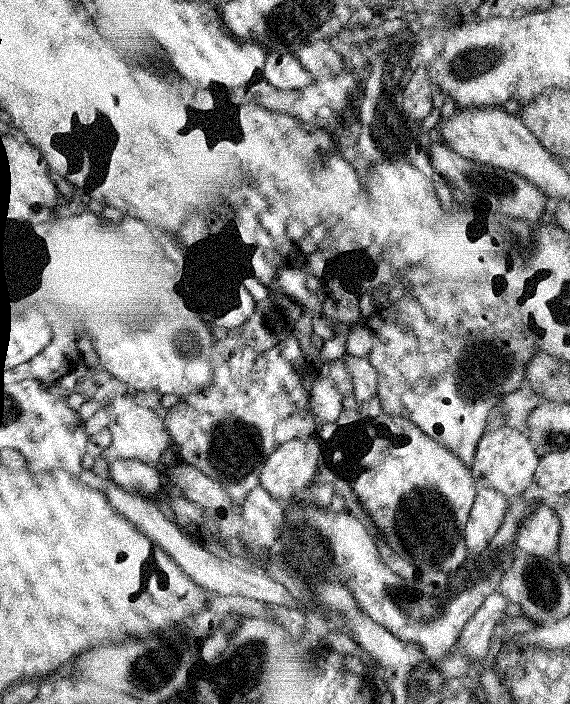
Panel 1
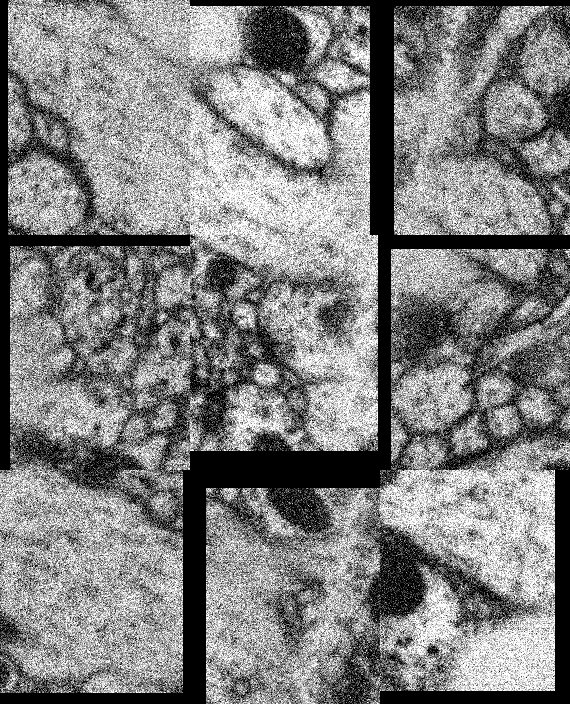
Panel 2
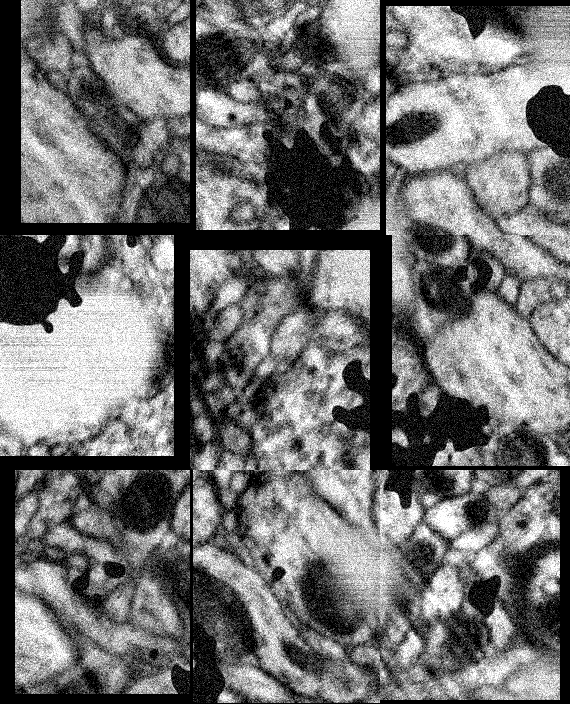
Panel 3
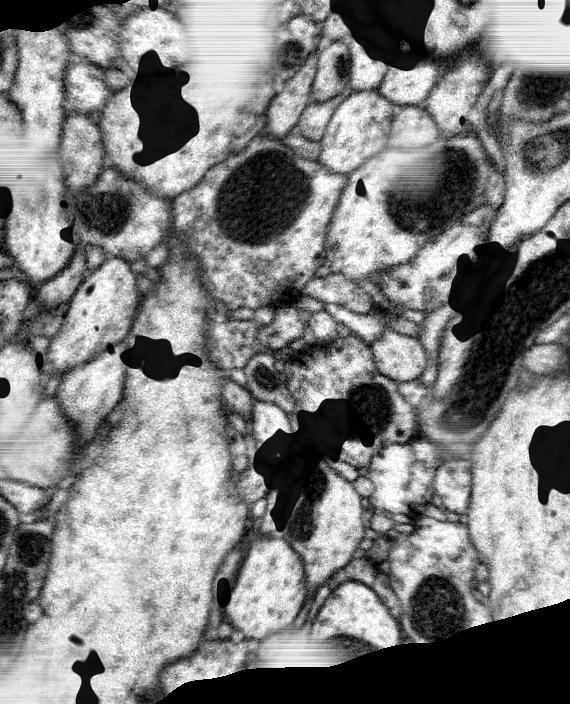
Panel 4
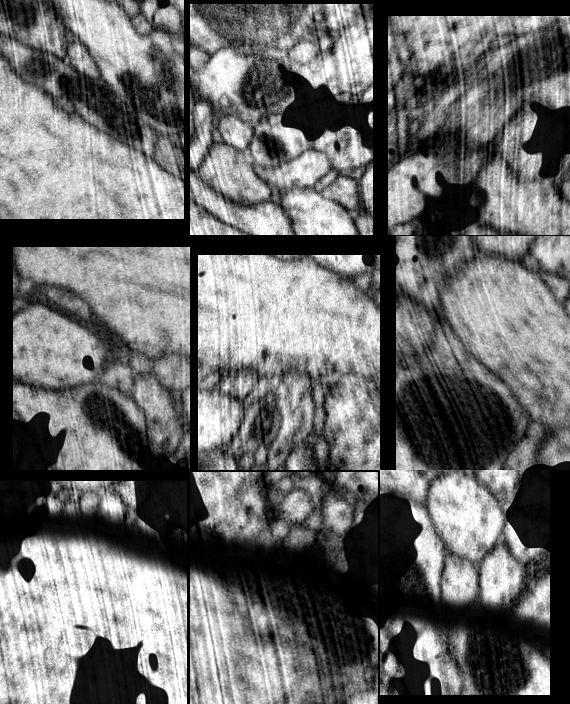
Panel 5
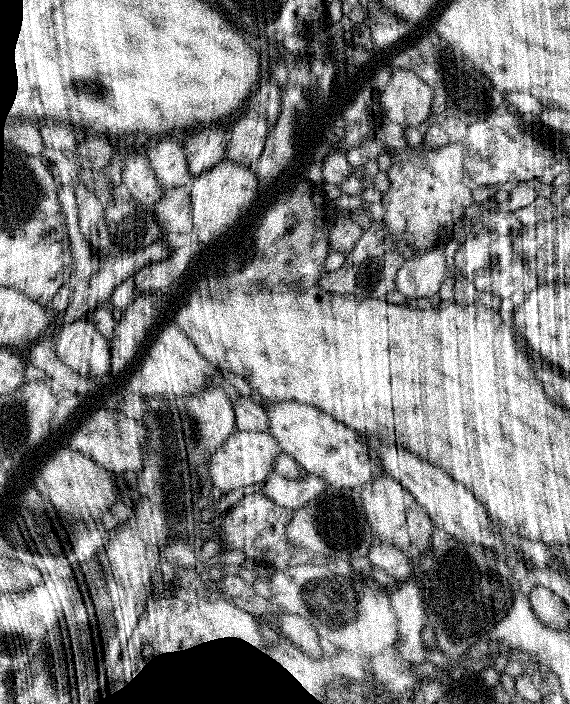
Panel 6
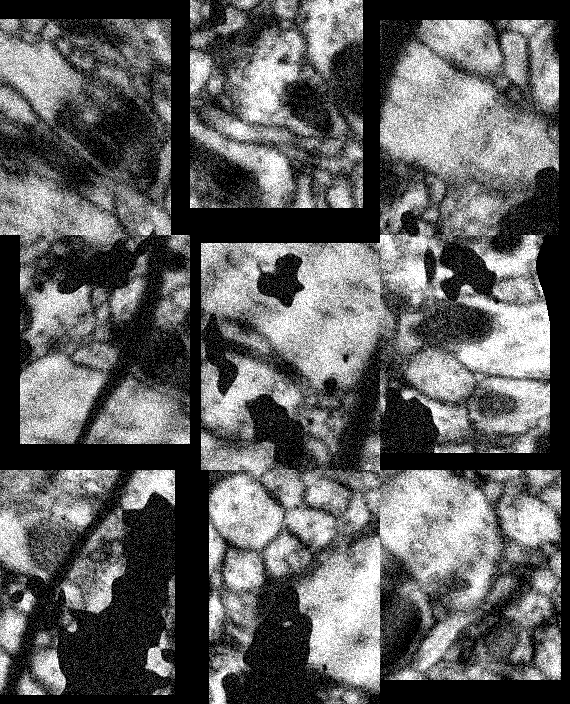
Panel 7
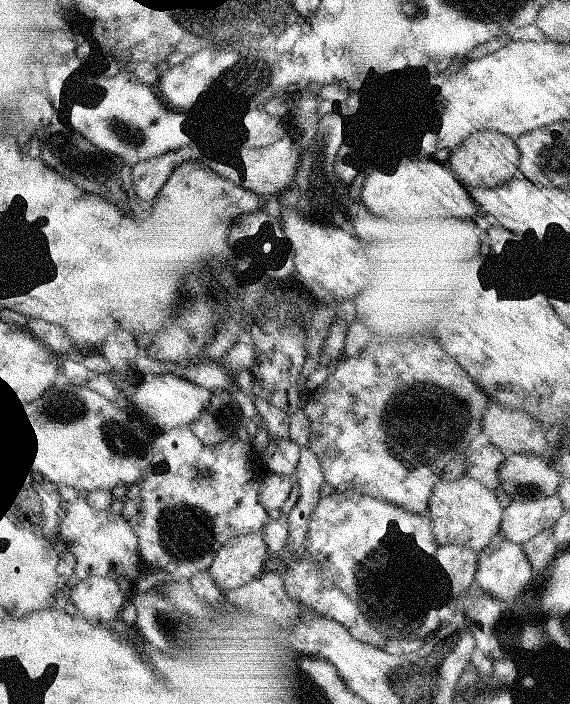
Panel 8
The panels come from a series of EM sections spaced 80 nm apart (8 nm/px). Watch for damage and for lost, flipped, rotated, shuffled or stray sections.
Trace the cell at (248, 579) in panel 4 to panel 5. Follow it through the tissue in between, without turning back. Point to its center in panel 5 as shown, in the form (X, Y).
(38, 346)

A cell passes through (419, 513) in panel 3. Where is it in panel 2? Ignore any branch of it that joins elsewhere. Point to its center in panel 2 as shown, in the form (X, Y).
(437, 397)

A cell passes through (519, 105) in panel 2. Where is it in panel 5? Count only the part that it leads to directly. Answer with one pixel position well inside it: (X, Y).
(534, 208)

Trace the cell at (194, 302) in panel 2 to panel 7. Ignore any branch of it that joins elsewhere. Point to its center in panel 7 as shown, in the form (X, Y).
(391, 219)

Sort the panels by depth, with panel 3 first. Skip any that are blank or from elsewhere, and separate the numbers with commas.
3, 1, 8, 4, 5, 7, 6, 2

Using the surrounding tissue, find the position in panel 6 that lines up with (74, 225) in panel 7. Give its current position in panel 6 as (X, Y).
(523, 496)

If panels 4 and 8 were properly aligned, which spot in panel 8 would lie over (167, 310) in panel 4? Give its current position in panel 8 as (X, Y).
(312, 320)

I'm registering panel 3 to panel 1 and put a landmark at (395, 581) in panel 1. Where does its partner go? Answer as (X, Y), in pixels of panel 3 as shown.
(315, 654)

